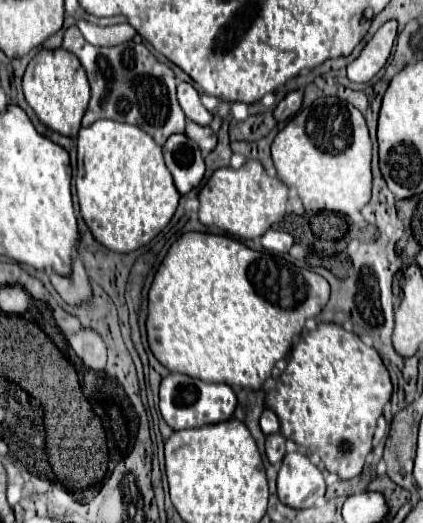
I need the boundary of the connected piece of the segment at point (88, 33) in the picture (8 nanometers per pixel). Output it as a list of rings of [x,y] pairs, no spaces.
[[[80,19],[78,29],[82,31],[84,39],[92,45],[100,45],[100,47],[112,47],[112,45],[120,45],[124,41],[130,41],[134,37],[134,29],[128,23],[120,23],[120,25],[110,25],[110,27],[100,27],[94,23],[88,23],[84,19]]]

